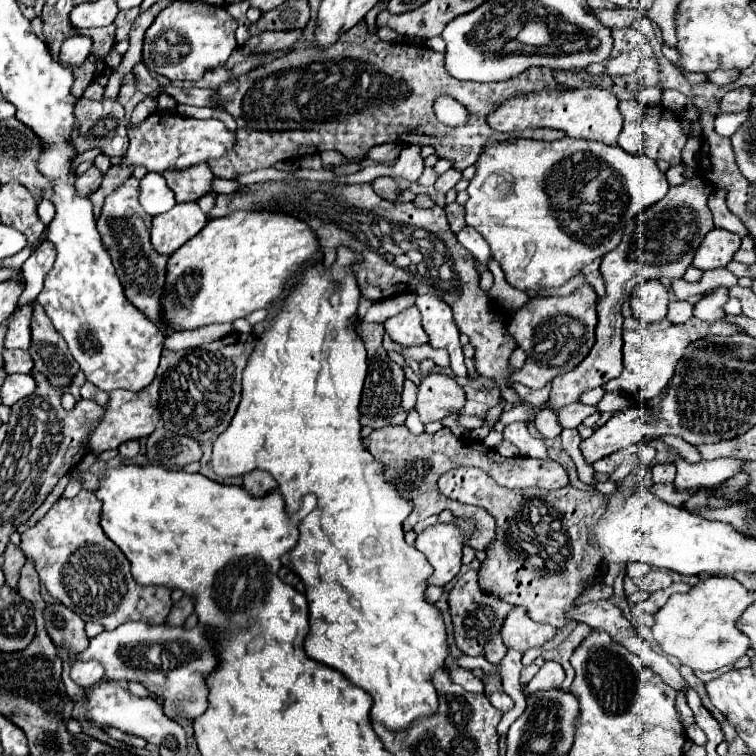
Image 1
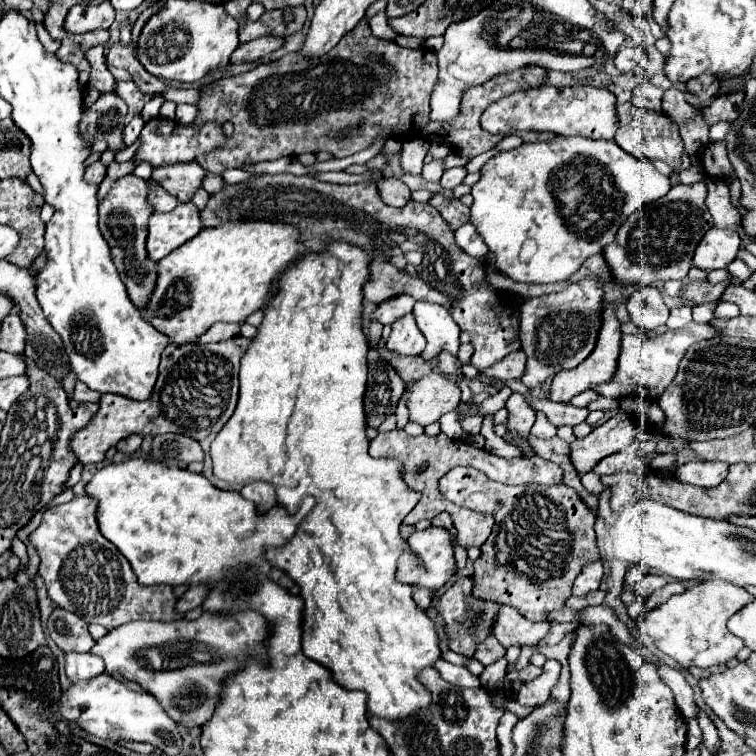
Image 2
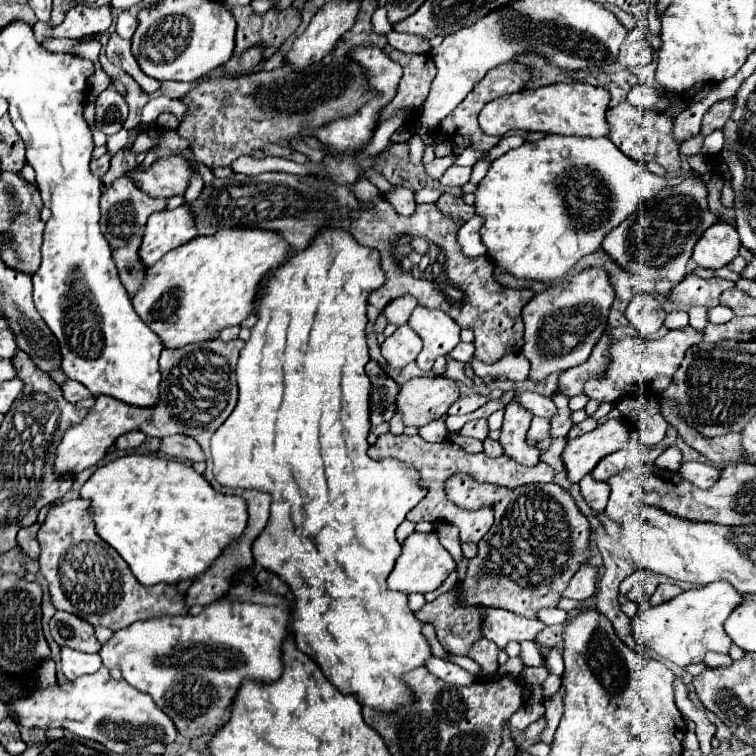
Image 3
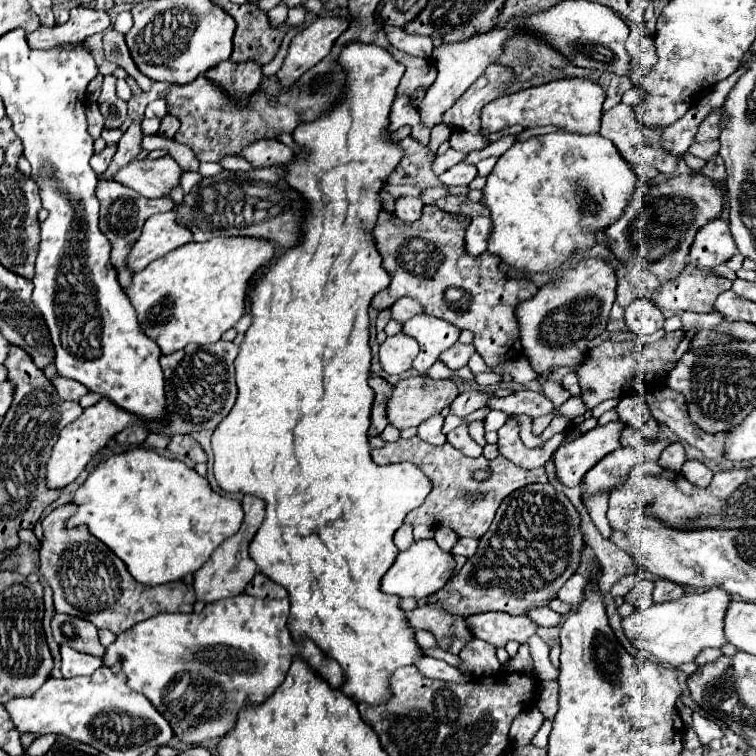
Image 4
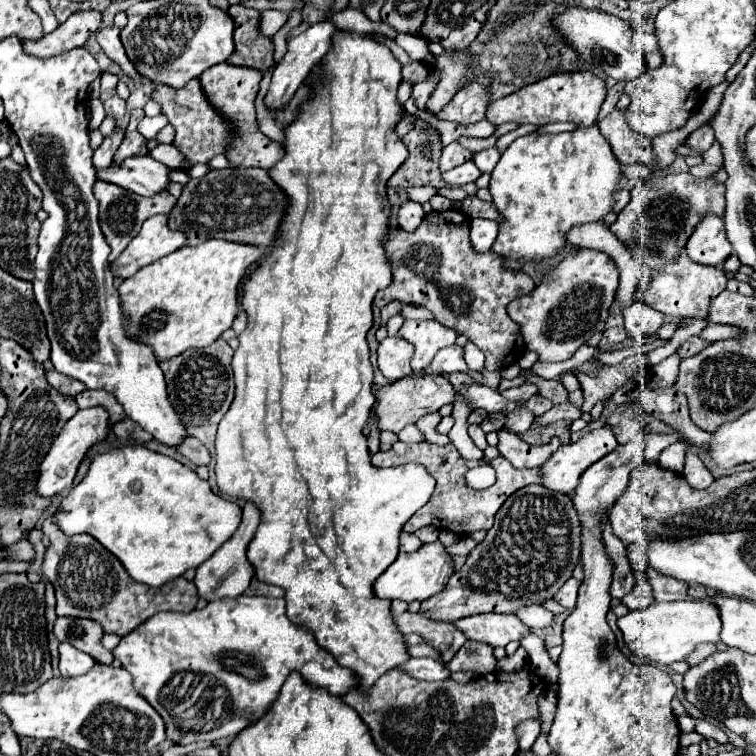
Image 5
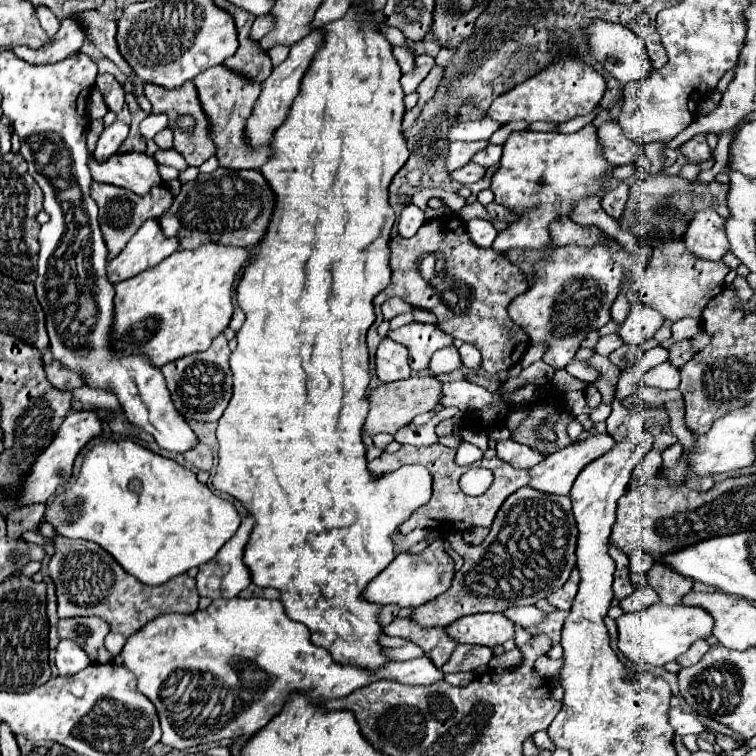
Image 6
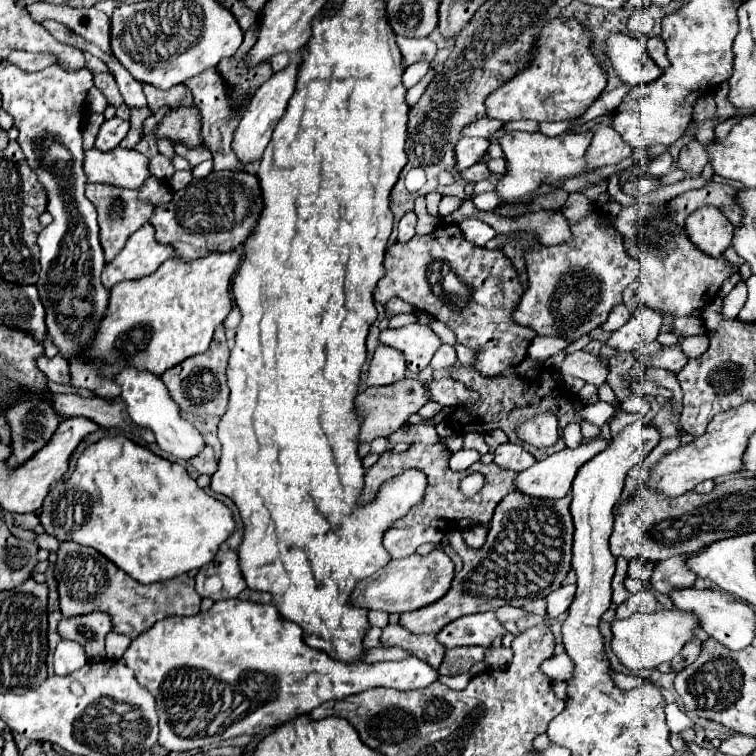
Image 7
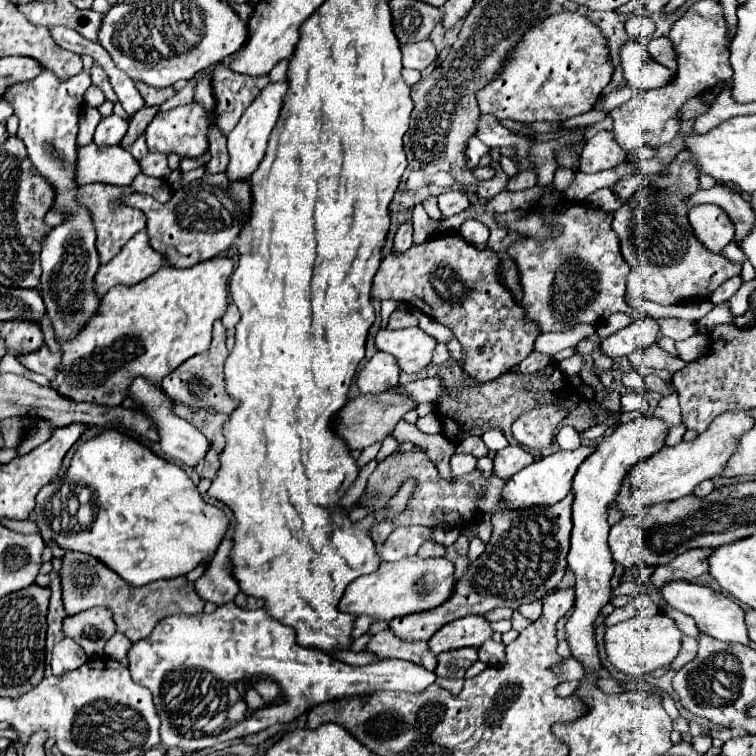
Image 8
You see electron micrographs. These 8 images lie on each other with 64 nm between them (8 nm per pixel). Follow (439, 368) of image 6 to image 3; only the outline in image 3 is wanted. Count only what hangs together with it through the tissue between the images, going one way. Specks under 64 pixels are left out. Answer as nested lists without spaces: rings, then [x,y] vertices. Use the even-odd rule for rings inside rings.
[[[460,342],[460,344],[456,346],[456,350],[452,350],[448,356],[450,356],[452,360],[456,360],[456,362],[468,364],[468,362],[472,360],[472,356],[474,356],[474,344],[464,344],[464,342]]]

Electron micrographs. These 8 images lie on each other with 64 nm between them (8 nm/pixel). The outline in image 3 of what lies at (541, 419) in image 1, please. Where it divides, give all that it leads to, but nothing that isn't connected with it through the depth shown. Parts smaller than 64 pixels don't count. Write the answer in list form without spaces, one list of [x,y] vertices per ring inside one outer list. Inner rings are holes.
[[[535,416],[532,419],[527,436],[530,439],[543,440],[548,438],[548,430],[550,430],[550,420]]]

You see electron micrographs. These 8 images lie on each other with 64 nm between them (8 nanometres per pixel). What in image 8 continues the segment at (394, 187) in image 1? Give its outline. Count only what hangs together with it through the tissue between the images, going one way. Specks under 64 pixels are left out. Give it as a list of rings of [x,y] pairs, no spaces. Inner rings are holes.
[[[402,224],[394,236],[394,248],[392,254],[402,254],[412,246],[412,224]]]

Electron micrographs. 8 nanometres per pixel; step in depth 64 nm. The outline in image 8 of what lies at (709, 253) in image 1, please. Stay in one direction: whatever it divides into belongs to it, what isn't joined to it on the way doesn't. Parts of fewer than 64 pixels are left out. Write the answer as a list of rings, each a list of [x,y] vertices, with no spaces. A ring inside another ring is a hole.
[[[716,204],[692,206],[688,220],[694,228],[696,238],[700,238],[700,242],[712,252],[720,252],[734,236],[732,220]]]

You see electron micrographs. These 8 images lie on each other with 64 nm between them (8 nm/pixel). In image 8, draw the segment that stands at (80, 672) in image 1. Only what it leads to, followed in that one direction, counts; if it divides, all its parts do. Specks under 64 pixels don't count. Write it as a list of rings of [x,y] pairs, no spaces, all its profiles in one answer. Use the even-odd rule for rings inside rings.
[[[64,638],[62,642],[58,642],[52,650],[52,672],[56,676],[66,674],[70,670],[80,668],[84,662],[88,660],[88,656],[84,654],[84,650],[78,646],[78,642],[74,642],[72,638]]]

